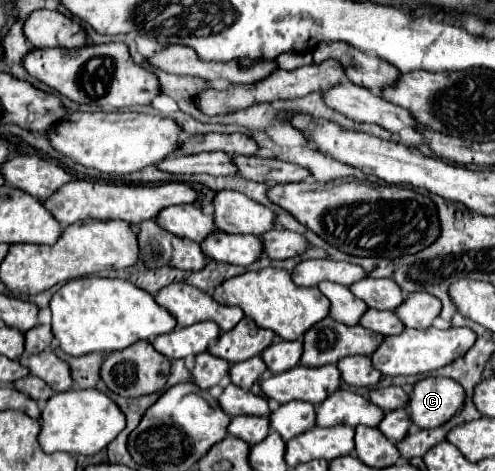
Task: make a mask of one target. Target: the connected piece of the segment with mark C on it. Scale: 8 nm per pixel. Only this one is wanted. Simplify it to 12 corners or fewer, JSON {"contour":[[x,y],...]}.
{"contour":[[426,377],[406,411],[420,429],[448,421],[464,403],[460,383]]}

